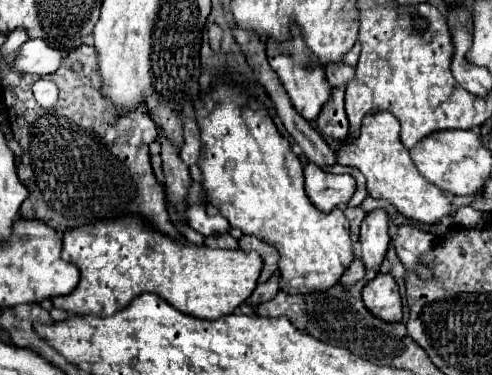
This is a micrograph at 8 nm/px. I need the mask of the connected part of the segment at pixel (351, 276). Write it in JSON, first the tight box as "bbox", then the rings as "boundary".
{"bbox":[340,258,366,286],"boundary":[[[356,258],[356,260],[352,262],[352,266],[342,274],[340,282],[342,282],[342,286],[350,286],[350,284],[354,284],[354,282],[362,280],[362,278],[364,278],[364,274],[366,274],[366,270],[362,268],[362,262]]]}

